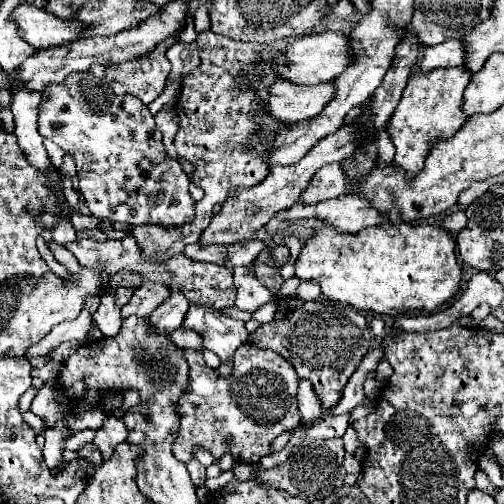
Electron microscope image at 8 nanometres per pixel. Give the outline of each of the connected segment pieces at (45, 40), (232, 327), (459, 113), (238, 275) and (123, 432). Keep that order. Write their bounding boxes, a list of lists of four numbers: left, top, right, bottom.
[[11,2,85,50],[183,302,249,360],[387,66,471,178],[231,266,273,312],[93,414,127,460]]

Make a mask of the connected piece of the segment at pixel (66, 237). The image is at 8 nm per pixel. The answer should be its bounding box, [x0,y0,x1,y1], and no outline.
[51,220,75,246]

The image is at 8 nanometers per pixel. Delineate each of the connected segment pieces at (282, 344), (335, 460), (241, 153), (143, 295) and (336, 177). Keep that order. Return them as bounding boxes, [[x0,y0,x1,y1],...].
[[249,298,371,410],[233,438,345,502],[133,30,289,262],[121,282,169,318],[301,162,347,204]]

